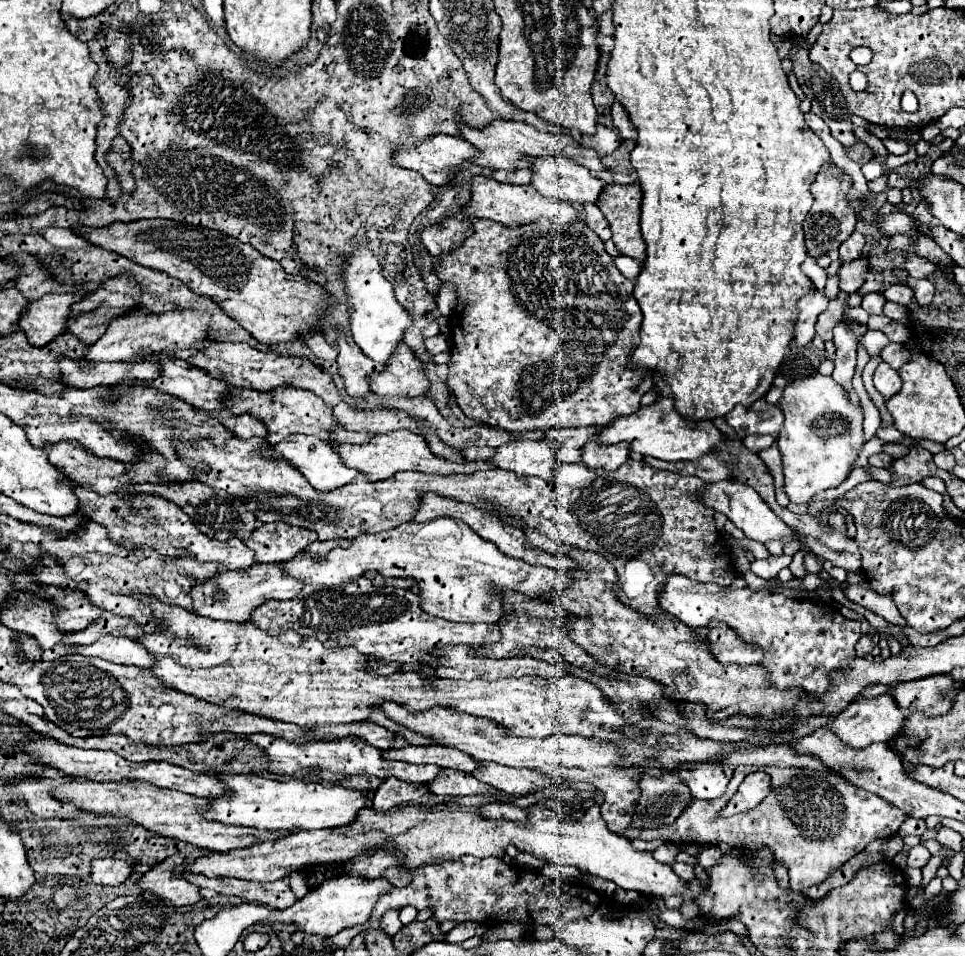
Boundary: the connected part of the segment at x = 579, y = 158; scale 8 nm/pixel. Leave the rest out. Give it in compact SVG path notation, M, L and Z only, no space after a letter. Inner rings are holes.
M495 119L489 125L485 125L483 129L473 129L473 127L465 125L463 121L459 121L459 131L465 141L469 141L473 147L479 149L479 155L471 161L473 165L481 165L481 167L489 167L489 169L511 169L511 167L529 169L531 163L523 159L527 155L527 157L567 157L573 163L587 167L591 171L605 171L605 167L603 167L599 155L595 155L595 151L575 143L571 137L557 137L557 135L535 131L535 127L521 123L521 121Z

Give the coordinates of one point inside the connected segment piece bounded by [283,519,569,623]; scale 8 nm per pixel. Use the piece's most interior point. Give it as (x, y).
(457, 573)

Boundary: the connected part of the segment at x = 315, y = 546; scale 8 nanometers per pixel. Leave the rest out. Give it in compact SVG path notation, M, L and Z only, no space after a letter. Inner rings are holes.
M337 537L337 539L331 539L331 541L315 541L303 551L307 551L309 555L327 555L327 551L331 551L331 547L335 547L335 543L351 543L351 539Z

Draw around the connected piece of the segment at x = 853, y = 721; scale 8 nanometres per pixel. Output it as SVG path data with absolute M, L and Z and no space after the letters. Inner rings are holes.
M889 691L881 697L875 697L875 699L865 699L865 697L859 697L855 699L843 713L835 715L835 719L831 719L831 723L827 725L845 745L853 747L853 749L863 749L871 743L877 743L877 741L891 741L899 729L903 725L903 715L899 711L899 707L895 705L893 697L889 695Z

